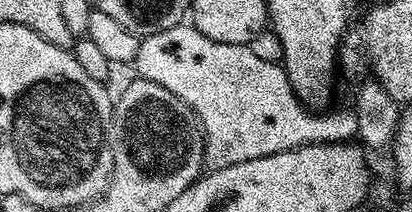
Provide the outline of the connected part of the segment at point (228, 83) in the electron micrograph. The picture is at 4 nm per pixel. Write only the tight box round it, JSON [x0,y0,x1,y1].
[132,23,358,169]

